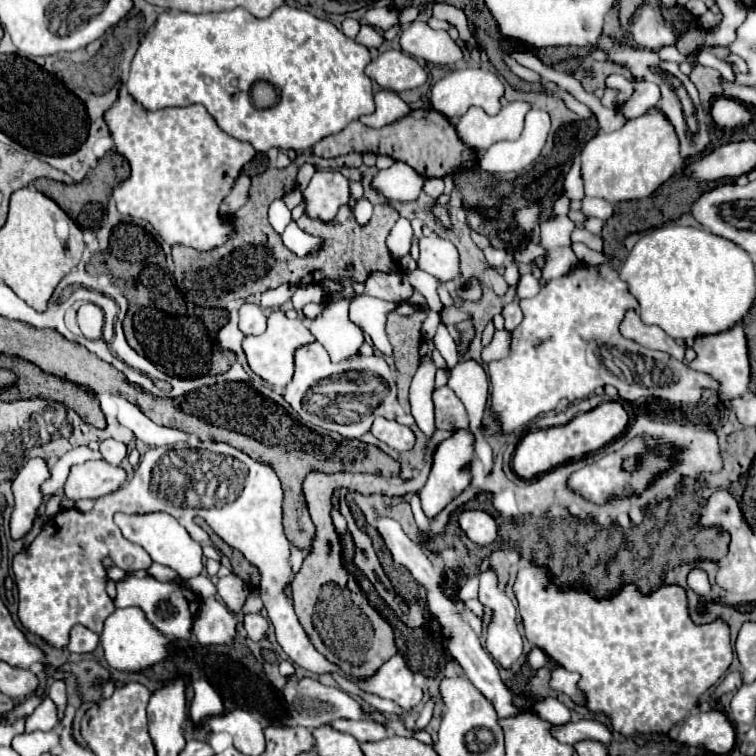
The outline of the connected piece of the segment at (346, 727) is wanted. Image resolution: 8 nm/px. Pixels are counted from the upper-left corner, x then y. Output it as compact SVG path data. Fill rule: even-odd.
M337 719L331 723L333 729L341 733L353 735L359 743L369 743L369 741L381 741L387 735L387 729L379 723L373 721L349 721L349 719Z

